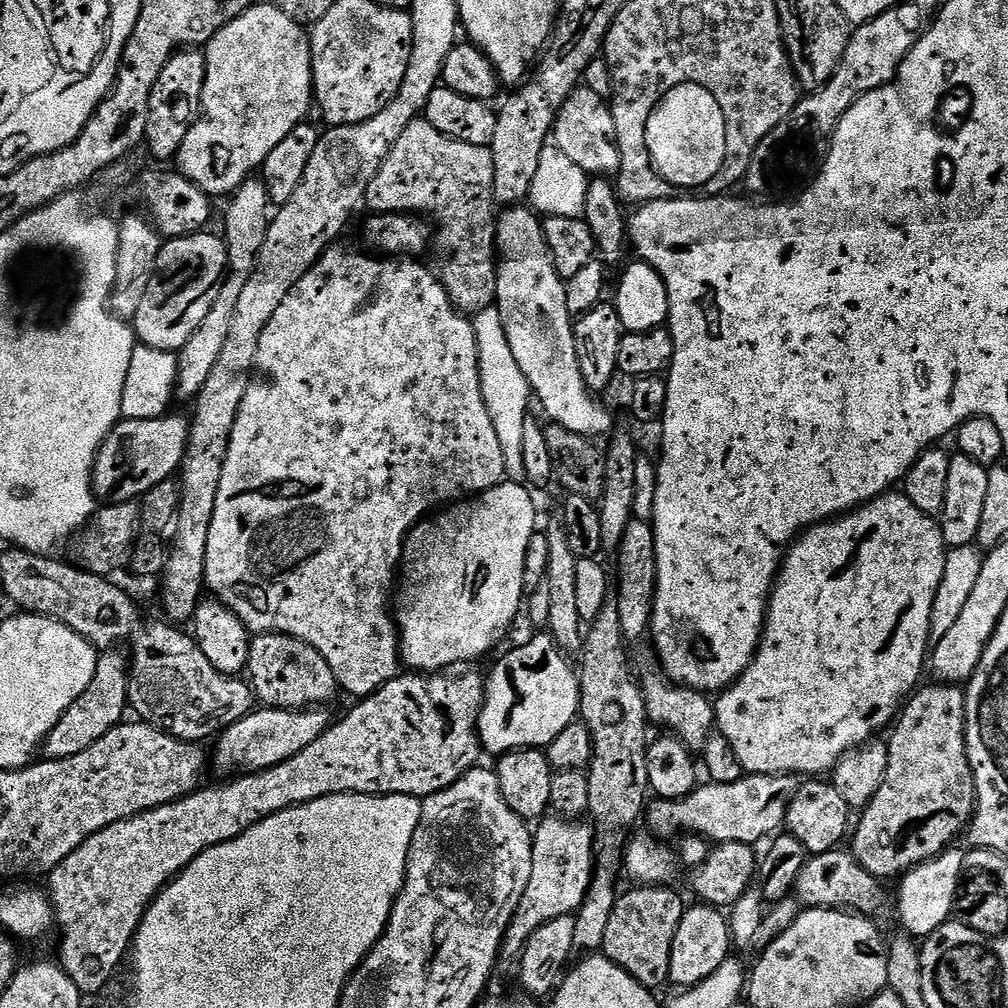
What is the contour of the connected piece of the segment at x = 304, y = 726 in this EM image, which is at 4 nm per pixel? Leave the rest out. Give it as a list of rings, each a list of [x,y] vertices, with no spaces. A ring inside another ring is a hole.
[[[267,706],[253,710],[249,716],[234,722],[219,733],[215,741],[217,744],[214,768],[216,764],[220,772],[247,774],[273,768],[276,764],[286,762],[286,758],[294,758],[298,750],[306,750],[306,746],[310,746],[310,742],[314,742],[314,738],[318,738],[330,726],[330,719],[328,720],[324,712],[327,711],[320,706],[311,710],[289,710]]]

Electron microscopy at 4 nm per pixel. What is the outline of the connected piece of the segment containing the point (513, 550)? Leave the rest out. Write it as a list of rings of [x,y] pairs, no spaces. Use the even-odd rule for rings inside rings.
[[[508,483],[495,484],[490,490],[481,492],[479,496],[453,503],[451,507],[437,515],[441,515],[437,520],[425,518],[408,533],[404,541],[402,563],[398,568],[398,587],[394,592],[394,623],[398,629],[400,659],[405,669],[416,674],[440,674],[451,669],[448,668],[451,664],[464,664],[467,660],[476,660],[479,656],[486,655],[503,638],[504,631],[515,622],[516,615],[520,612],[520,603],[526,599],[524,591],[526,554],[530,546],[530,538],[537,535],[538,528],[536,528],[536,504],[532,501],[531,494],[520,484]]]

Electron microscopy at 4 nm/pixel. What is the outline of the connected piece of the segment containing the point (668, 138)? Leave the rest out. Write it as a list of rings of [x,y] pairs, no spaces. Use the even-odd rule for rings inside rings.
[[[697,84],[674,87],[663,96],[647,122],[646,144],[661,179],[676,188],[698,188],[715,179],[726,146],[724,115],[717,100]]]

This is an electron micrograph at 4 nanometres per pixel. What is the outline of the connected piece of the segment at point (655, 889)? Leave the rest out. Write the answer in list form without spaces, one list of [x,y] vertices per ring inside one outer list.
[[[636,886],[633,889],[617,899],[610,913],[602,954],[626,970],[626,974],[643,988],[657,990],[669,983],[670,950],[674,946],[674,934],[678,934],[678,922],[682,922],[686,901],[668,886]]]

